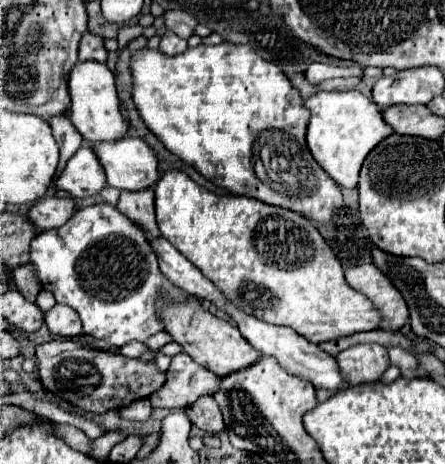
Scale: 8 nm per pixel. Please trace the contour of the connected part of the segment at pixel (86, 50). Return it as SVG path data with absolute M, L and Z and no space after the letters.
M85 33L79 43L79 61L97 61L105 63L107 61L107 51L103 47L103 39L91 33Z

